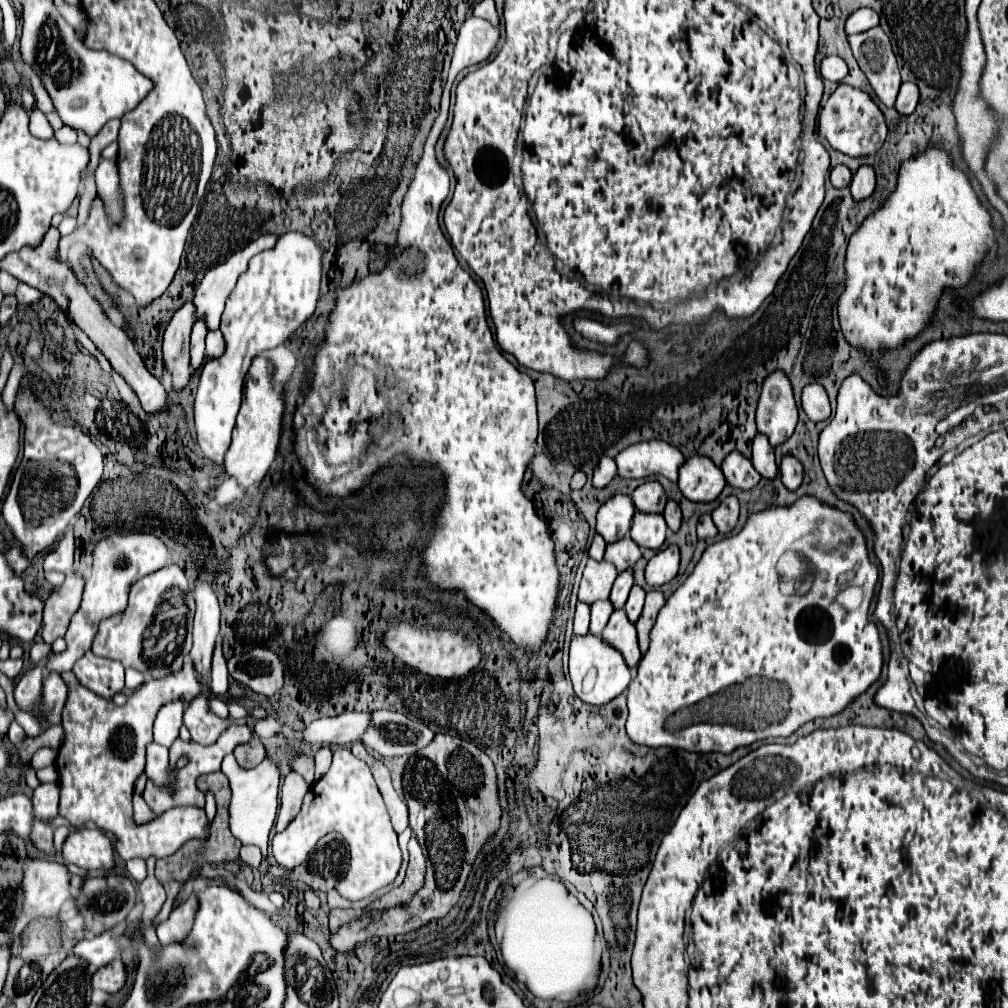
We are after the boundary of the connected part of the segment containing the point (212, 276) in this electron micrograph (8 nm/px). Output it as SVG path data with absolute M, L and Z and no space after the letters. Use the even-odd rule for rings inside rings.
M263 234L257 240L249 242L241 250L237 250L233 256L229 256L225 262L213 266L201 280L201 284L195 290L195 308L197 316L207 316L207 328L217 330L219 320L225 308L225 300L231 294L231 290L237 284L237 278L247 272L249 260L269 248L275 248L279 236L277 234Z

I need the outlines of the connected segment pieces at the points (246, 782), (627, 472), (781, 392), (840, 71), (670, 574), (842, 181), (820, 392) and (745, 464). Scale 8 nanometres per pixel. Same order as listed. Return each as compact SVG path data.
M229 754L223 758L221 770L229 778L231 792L233 792L231 804L229 804L229 830L231 830L231 834L237 836L241 840L241 844L253 844L265 852L269 832L271 832L271 826L275 820L275 812L279 806L279 802L277 802L279 770L277 770L275 762L271 758L265 758L259 766L247 770L235 762L233 754Z
M663 440L633 444L615 458L617 474L623 478L647 478L653 474L663 474L673 482L677 480L677 470L683 460L685 458L679 448L665 444Z
M773 370L765 380L757 404L757 430L769 438L773 446L785 442L799 420L793 386L783 370Z
M827 56L821 62L819 72L821 72L823 78L827 78L831 82L841 82L849 74L849 68L847 68L847 64L845 64L843 58L839 58L839 56Z
M669 544L665 550L659 550L645 568L645 580L649 586L657 588L675 578L679 570L679 548Z
M839 164L839 166L835 166L835 168L831 170L831 182L833 182L833 186L837 186L837 188L849 186L851 178L853 178L853 174L851 174L851 170L849 170L845 164Z
M809 384L803 388L801 406L813 422L821 422L831 416L829 414L829 398L827 398L825 388L821 384Z
M731 452L723 460L721 470L723 470L723 474L731 486L745 488L745 490L753 488L761 480L761 474L753 468L751 460L747 456L743 456L741 452Z

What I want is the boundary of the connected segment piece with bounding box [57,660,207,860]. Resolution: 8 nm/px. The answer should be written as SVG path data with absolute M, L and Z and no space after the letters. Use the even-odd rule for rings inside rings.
M189 660L183 664L183 668L179 672L171 672L169 676L153 678L153 680L145 682L141 688L137 688L127 698L125 706L115 706L111 700L103 700L99 694L91 692L89 688L83 688L79 684L79 680L75 680L73 672L63 672L61 676L69 686L69 696L67 696L67 702L63 708L63 718L61 718L61 724L65 728L65 742L63 742L59 756L57 756L57 768L59 768L59 776L61 776L59 814L63 818L67 818L73 828L81 828L91 822L99 830L115 834L115 838L119 842L113 842L113 850L123 860L131 860L131 858L147 860L151 856L163 858L163 856L177 852L187 840L203 838L207 818L205 818L205 812L199 808L172 808L153 821L142 825L135 824L133 808L131 808L133 782L137 780L137 776L145 768L145 746L153 740L151 728L153 728L153 720L155 720L159 708L171 700L191 702L201 692L201 682L197 680L195 664Z

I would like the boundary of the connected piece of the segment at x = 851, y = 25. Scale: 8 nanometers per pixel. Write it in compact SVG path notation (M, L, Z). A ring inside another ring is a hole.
M859 8L849 16L849 20L845 24L845 32L847 34L859 34L859 32L871 30L875 26L879 26L879 14L871 8Z

